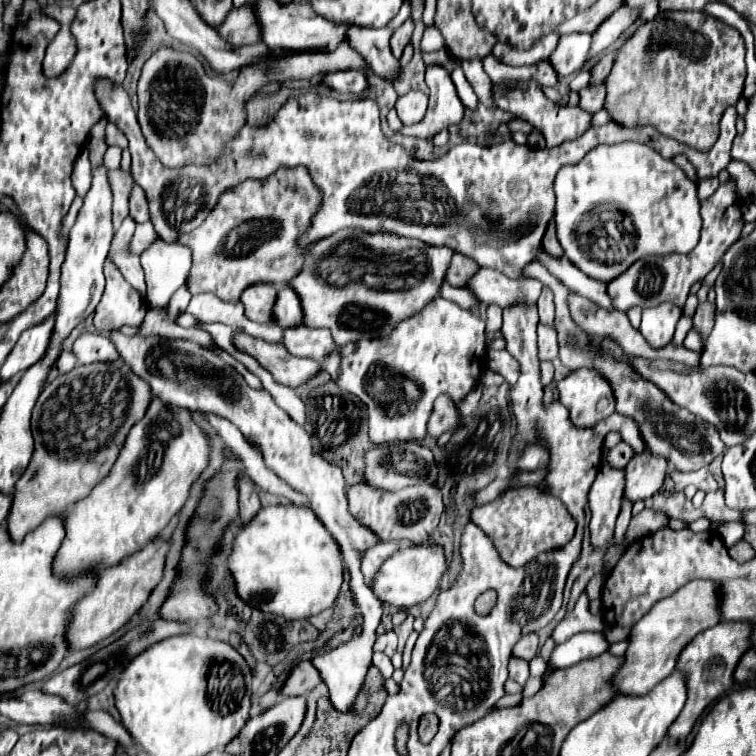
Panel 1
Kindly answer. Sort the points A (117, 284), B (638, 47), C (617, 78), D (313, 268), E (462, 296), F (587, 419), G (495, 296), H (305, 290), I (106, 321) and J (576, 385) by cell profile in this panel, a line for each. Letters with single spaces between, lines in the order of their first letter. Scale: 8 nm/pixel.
A I
B C
D H
E
F J
G

